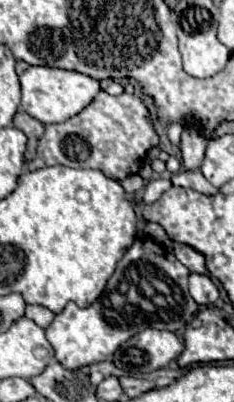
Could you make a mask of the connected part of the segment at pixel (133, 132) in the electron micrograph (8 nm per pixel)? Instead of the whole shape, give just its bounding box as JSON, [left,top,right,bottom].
[27,90,159,182]

